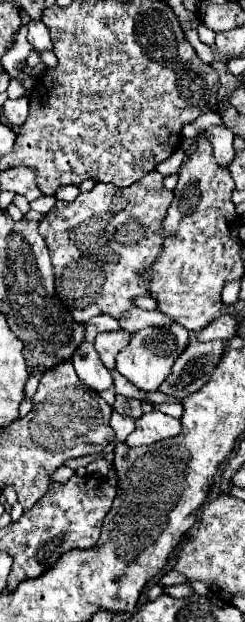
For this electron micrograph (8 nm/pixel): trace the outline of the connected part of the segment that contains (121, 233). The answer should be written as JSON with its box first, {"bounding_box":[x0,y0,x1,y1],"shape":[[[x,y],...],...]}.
{"bounding_box":[39,171,173,323],"shape":[[[153,171],[145,175],[139,183],[119,189],[109,183],[97,183],[89,193],[81,193],[71,203],[57,203],[41,221],[39,233],[49,249],[51,263],[55,269],[55,289],[65,307],[73,307],[71,315],[77,323],[85,323],[91,317],[103,315],[109,311],[111,317],[119,319],[131,305],[131,299],[137,295],[147,295],[147,283],[139,277],[141,271],[149,269],[157,255],[161,253],[161,221],[167,213],[167,207],[173,201],[173,191],[165,189],[163,177]]]}

